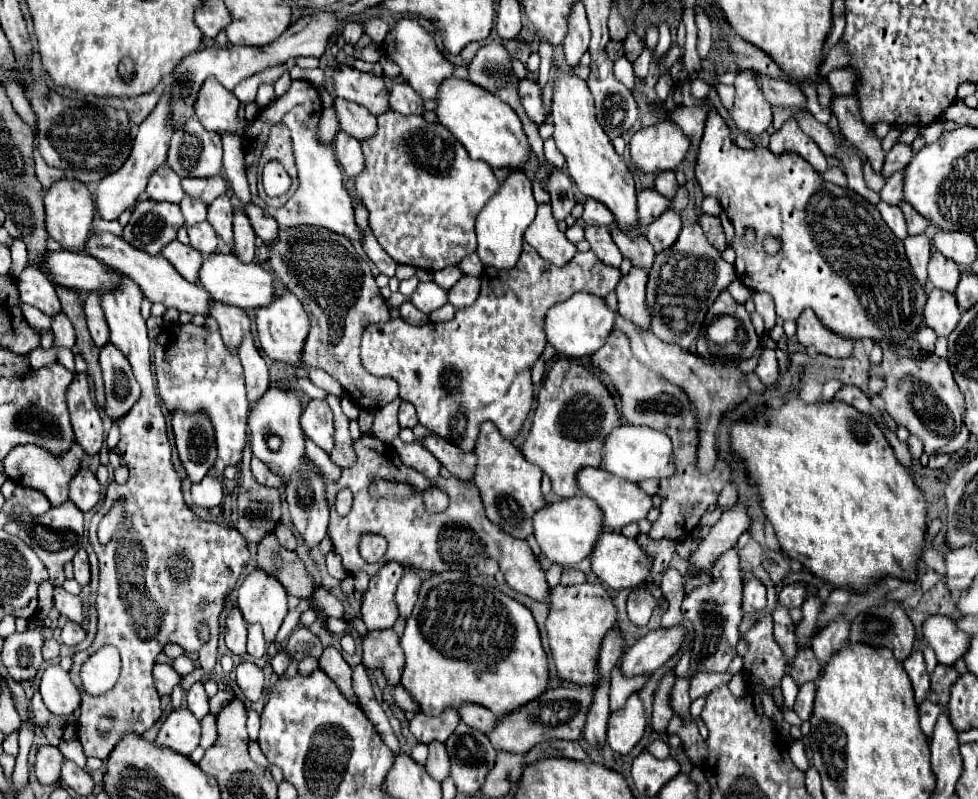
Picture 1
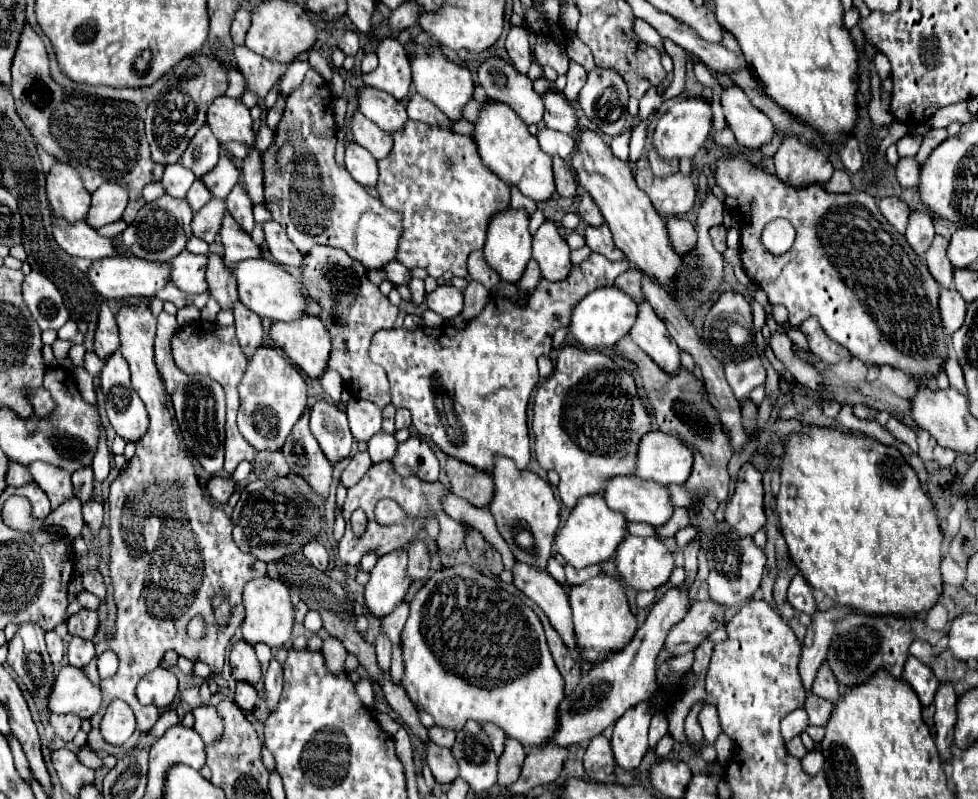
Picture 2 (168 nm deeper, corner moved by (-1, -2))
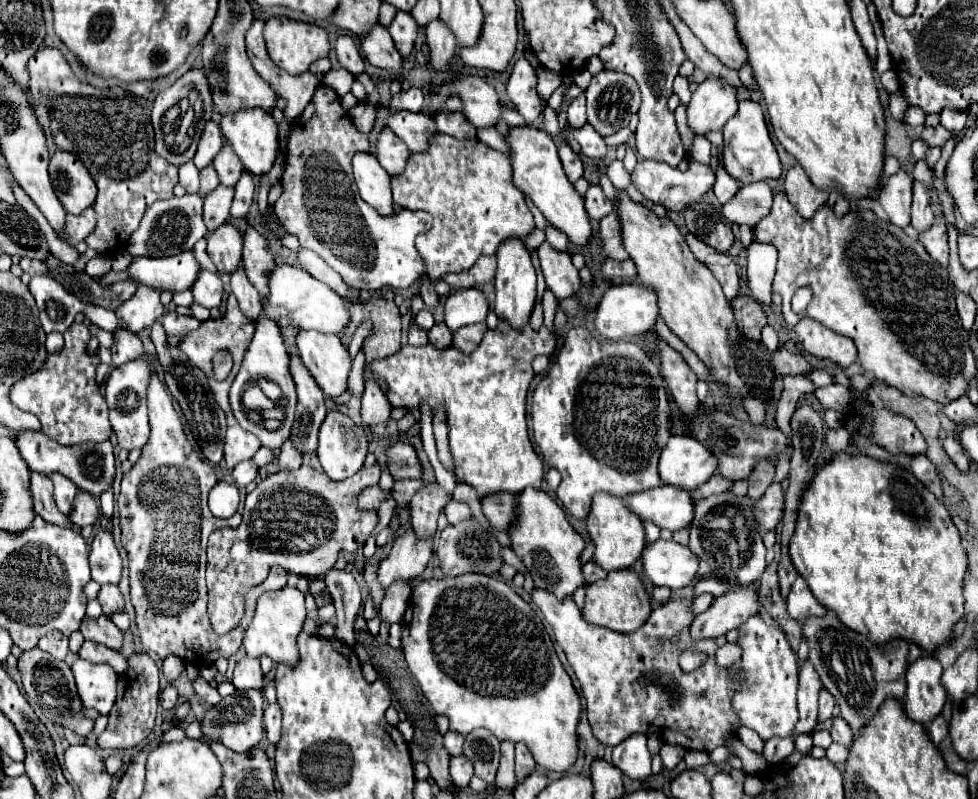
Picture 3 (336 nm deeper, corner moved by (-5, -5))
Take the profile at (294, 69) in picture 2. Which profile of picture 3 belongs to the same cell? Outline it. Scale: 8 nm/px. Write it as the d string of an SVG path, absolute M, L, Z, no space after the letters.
M256 19L246 35L246 51L254 65L254 71L264 77L270 87L286 99L286 111L284 115L288 119L296 119L304 107L312 101L316 89L320 87L320 81L314 73L306 71L304 75L288 75L286 71L280 71L272 59L268 57L266 45L264 45L264 21Z

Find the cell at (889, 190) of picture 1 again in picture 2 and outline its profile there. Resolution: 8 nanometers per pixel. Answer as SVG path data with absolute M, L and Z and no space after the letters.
M902 158L896 164L896 178L902 188L914 188L918 184L918 172L920 172L920 164L916 162L916 158L908 158L908 160Z

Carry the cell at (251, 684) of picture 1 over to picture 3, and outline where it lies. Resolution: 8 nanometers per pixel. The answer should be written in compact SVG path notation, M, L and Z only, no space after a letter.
M256 689L250 691L234 691L232 695L224 697L218 705L210 707L204 713L204 719L200 721L202 725L202 741L220 741L222 745L226 745L228 749L236 751L236 753L244 753L252 747L258 745L258 741L264 737L264 729L262 729L262 713L264 713L264 699L262 693Z

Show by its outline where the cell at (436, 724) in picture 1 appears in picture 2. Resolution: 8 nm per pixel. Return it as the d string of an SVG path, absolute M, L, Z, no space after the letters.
M432 726L428 728L428 738L434 742L434 744L440 744L440 746L452 746L454 744L454 732L452 730L446 730L446 728L440 728L440 726Z

